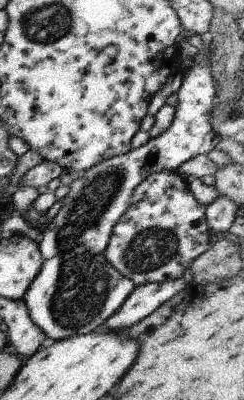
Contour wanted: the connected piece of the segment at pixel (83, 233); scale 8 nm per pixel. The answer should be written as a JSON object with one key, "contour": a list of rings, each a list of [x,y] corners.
{"contour":[[[211,47],[209,53],[208,61],[204,61],[202,55],[198,54],[194,58],[192,67],[181,74],[180,85],[176,91],[177,101],[172,121],[160,136],[150,138],[137,149],[130,149],[125,154],[102,160],[84,170],[82,176],[68,186],[67,195],[60,199],[62,207],[49,221],[42,240],[37,243],[42,258],[40,269],[21,297],[27,309],[29,320],[45,335],[46,343],[96,331],[98,327],[103,325],[105,319],[116,313],[116,310],[135,288],[132,281],[120,275],[105,260],[103,251],[109,240],[109,235],[112,233],[113,225],[131,204],[131,193],[136,185],[149,173],[162,170],[174,171],[187,159],[198,154],[208,153],[220,140],[209,124],[209,111],[216,98],[215,79],[209,68]]]}

